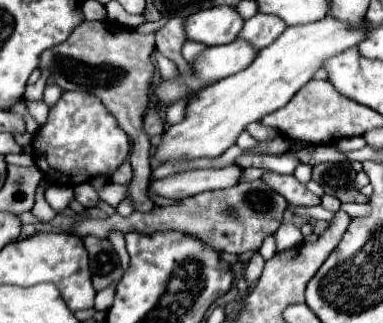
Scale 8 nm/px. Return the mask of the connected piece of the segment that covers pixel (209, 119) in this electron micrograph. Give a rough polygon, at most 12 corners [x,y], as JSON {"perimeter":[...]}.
{"perimeter":[[365,21],[287,27],[247,69],[201,89],[155,159],[223,155],[285,107]]}

